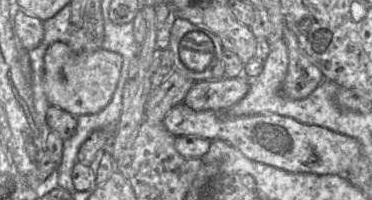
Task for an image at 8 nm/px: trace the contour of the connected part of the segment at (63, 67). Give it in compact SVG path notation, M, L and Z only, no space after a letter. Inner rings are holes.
M64 42L51 44L44 55L44 90L50 105L75 117L100 112L112 99L122 62L116 52L98 49L75 53Z

